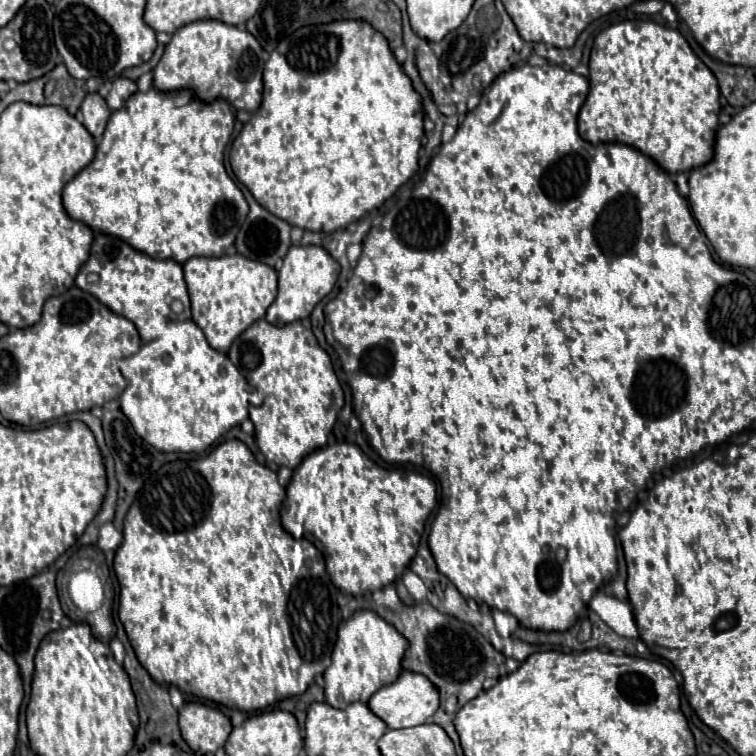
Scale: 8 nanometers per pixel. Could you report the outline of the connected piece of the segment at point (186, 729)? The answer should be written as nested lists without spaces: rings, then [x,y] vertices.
[[[187,703],[179,711],[179,729],[195,753],[209,755],[225,745],[233,727],[219,709],[203,703]]]

